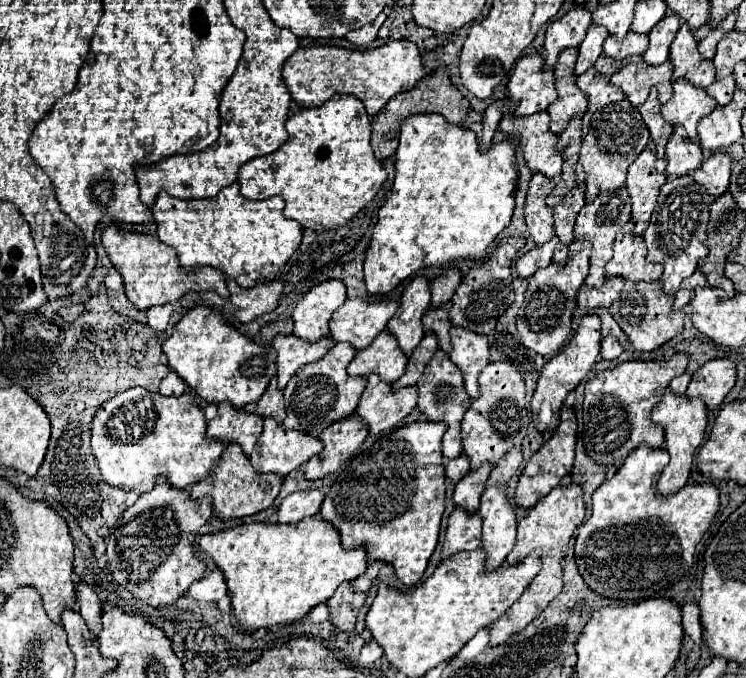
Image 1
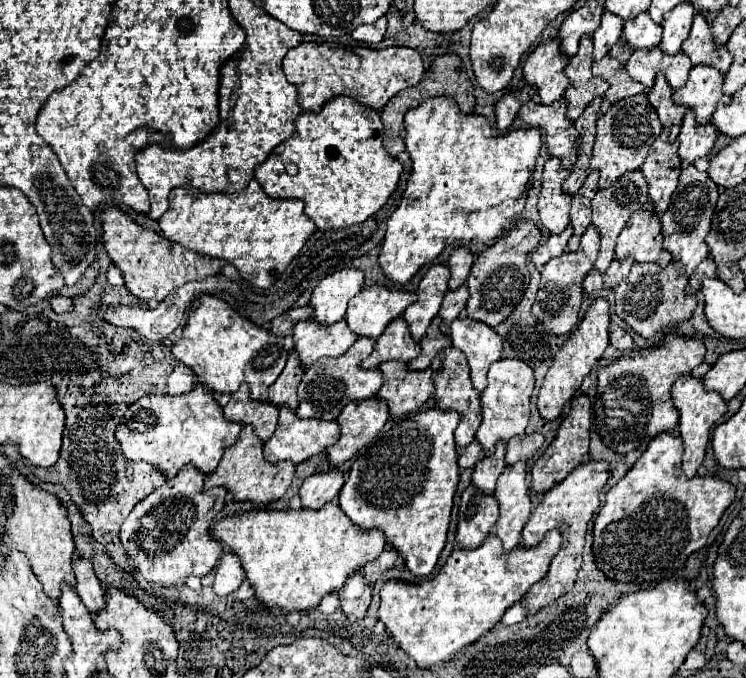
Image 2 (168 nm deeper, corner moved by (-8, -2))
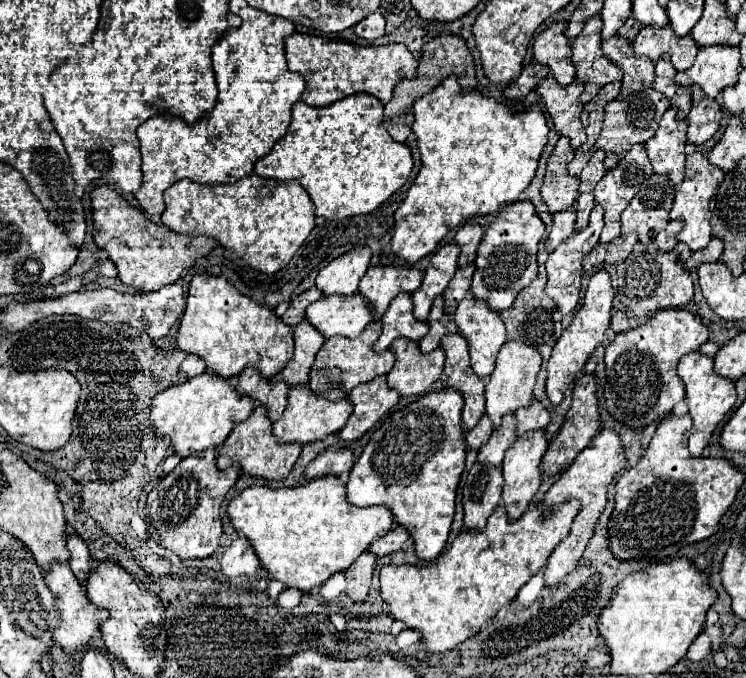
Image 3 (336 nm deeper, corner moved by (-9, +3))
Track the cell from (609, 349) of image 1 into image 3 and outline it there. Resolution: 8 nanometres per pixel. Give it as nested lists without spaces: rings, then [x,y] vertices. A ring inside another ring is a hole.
[[[616,311],[616,313],[614,313],[614,317],[612,317],[612,329],[614,329],[616,333],[630,329],[630,323],[628,323],[628,317],[626,317],[624,311]]]

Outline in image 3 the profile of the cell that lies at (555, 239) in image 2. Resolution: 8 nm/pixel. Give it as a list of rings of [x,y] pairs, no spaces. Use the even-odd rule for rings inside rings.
[[[568,207],[568,211],[554,213],[554,223],[552,223],[552,231],[546,239],[546,249],[554,251],[564,239],[568,239],[574,233],[574,223],[576,223],[576,209],[574,207]]]

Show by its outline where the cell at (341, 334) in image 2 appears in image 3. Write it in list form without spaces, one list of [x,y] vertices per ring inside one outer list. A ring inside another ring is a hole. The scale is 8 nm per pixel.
[[[358,293],[352,297],[322,297],[306,309],[306,317],[326,339],[334,335],[356,337],[372,321],[372,313]]]

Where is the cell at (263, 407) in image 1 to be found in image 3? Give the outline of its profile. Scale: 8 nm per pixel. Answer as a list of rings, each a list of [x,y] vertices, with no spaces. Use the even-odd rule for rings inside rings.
[[[304,319],[298,325],[294,325],[294,343],[296,343],[296,349],[294,349],[292,359],[278,373],[278,379],[286,381],[290,387],[298,383],[308,383],[310,367],[314,363],[318,349],[324,343],[324,337],[320,337],[320,333],[312,329],[310,321]]]

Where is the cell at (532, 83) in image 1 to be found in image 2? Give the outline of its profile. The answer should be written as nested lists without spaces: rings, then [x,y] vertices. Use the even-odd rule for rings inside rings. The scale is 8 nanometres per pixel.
[[[559,40],[539,44],[523,64],[523,78],[527,84],[537,86],[539,104],[551,104],[563,96],[569,86],[565,76],[567,58],[559,52]]]

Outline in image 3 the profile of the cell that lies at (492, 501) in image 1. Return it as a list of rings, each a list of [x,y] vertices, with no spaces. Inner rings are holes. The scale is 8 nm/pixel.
[[[540,429],[540,431],[532,431],[532,433],[522,433],[516,443],[508,449],[508,453],[504,455],[504,463],[502,463],[502,469],[504,469],[504,491],[502,491],[502,501],[504,501],[504,507],[510,515],[510,519],[518,519],[528,503],[532,501],[532,497],[536,495],[540,483],[542,483],[542,471],[540,471],[540,461],[548,449],[550,441],[548,441],[548,433],[546,429]]]

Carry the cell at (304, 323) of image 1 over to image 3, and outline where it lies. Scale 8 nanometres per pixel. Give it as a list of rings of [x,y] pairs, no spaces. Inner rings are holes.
[[[352,249],[332,263],[328,263],[316,277],[316,287],[324,295],[354,295],[358,293],[358,283],[370,267],[370,249]]]

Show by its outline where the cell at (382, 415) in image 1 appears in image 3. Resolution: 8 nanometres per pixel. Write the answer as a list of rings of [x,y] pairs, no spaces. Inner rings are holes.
[[[396,339],[392,343],[396,363],[388,377],[388,387],[396,389],[402,397],[422,395],[432,383],[436,383],[444,369],[444,351],[438,347],[432,353],[420,353],[416,341]]]

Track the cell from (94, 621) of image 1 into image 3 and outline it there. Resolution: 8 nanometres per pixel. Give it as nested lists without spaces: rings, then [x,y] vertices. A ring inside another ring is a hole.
[[[68,535],[66,539],[66,547],[70,551],[70,567],[76,575],[76,579],[84,585],[86,579],[88,579],[88,573],[90,573],[90,551],[88,551],[88,545],[76,535]]]

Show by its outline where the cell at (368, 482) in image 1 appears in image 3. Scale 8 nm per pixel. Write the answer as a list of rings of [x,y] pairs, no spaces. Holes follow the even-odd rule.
[[[440,389],[422,397],[416,397],[410,403],[394,407],[372,433],[364,453],[354,463],[348,479],[348,501],[356,507],[384,505],[394,513],[398,525],[406,527],[414,539],[414,547],[420,559],[432,561],[444,549],[454,517],[456,489],[460,475],[464,471],[466,457],[466,439],[462,429],[462,403],[464,397],[456,389]]]

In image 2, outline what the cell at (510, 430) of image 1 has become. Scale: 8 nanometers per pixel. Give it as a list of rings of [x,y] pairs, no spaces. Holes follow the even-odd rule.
[[[501,358],[497,360],[487,374],[487,388],[481,392],[481,412],[483,422],[475,434],[477,442],[485,450],[485,454],[491,454],[495,450],[497,442],[509,442],[513,436],[521,436],[527,430],[529,424],[529,398],[533,392],[533,370],[523,360],[517,358]]]

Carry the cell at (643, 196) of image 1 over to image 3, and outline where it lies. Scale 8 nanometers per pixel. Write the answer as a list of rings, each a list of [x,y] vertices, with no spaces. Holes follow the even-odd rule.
[[[676,105],[664,113],[656,135],[646,141],[646,149],[654,173],[668,175],[674,185],[680,185],[684,179],[684,145],[688,121],[678,119],[676,113]]]

